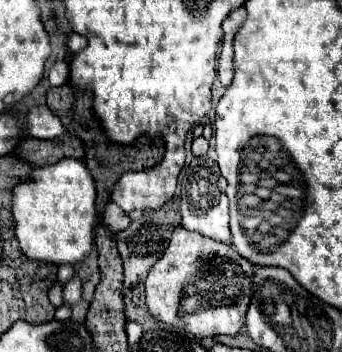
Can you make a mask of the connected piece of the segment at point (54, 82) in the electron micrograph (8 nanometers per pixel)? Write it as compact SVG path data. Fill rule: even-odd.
M65 61L56 62L48 72L48 80L52 87L65 84L69 77L69 67Z

